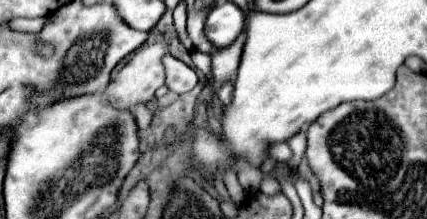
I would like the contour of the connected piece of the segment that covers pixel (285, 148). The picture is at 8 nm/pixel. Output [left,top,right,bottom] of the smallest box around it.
[268,142,292,162]

